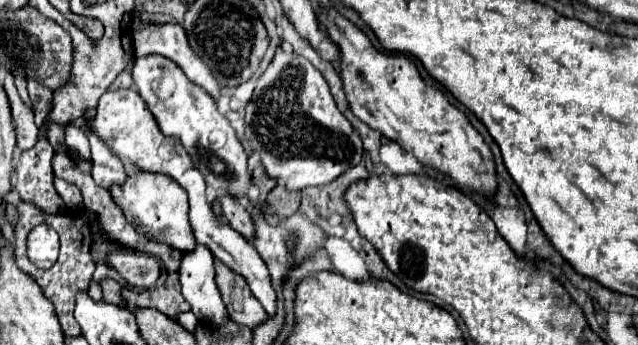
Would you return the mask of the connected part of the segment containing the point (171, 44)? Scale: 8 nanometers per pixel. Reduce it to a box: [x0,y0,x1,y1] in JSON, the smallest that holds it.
[135,23,221,101]

